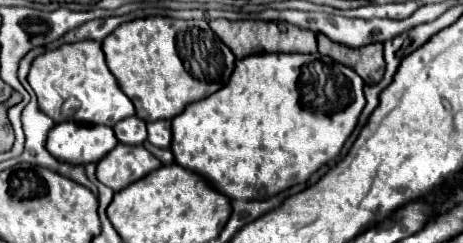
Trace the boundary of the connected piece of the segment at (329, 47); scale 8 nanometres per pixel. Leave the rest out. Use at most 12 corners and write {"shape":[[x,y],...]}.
{"shape":[[317,34],[321,54],[355,70],[365,84],[385,72],[383,44],[349,48]]}

